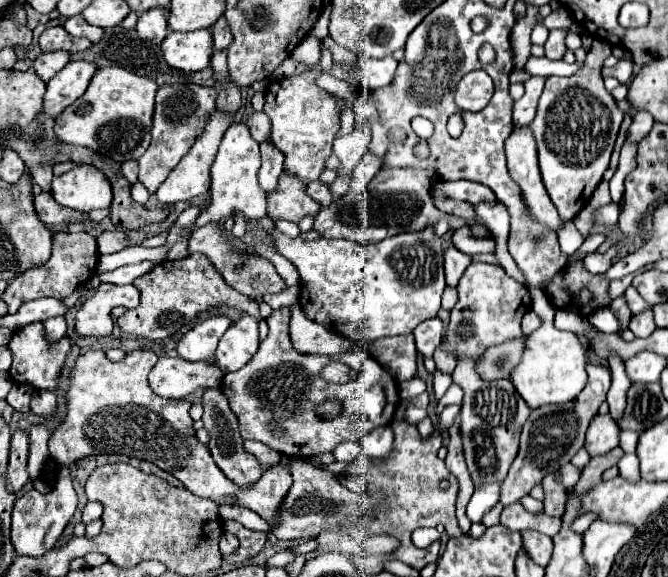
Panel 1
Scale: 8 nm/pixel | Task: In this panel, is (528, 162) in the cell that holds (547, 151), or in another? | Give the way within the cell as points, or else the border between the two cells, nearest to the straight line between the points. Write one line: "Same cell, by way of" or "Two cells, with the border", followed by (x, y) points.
Two cells, with the border (529, 126), (537, 143), (539, 168), (546, 191), (548, 191), (552, 203), (556, 206), (559, 216), (563, 220)

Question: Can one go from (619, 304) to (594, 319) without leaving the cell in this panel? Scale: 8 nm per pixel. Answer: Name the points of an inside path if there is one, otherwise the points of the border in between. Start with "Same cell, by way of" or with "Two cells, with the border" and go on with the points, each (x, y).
Two cells, with the border (609, 307), (612, 310), (612, 313), (614, 313), (614, 315), (616, 315), (617, 318), (619, 318), (619, 321), (621, 322), (623, 329)

